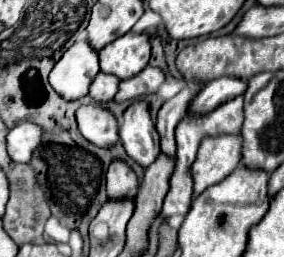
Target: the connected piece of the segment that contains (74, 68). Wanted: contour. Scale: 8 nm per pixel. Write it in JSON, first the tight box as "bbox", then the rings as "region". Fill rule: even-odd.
{"bbox":[49,41,99,101],"region":[[[87,41],[73,43],[49,73],[51,87],[65,101],[77,101],[89,93],[89,87],[99,73],[97,53]]]}

